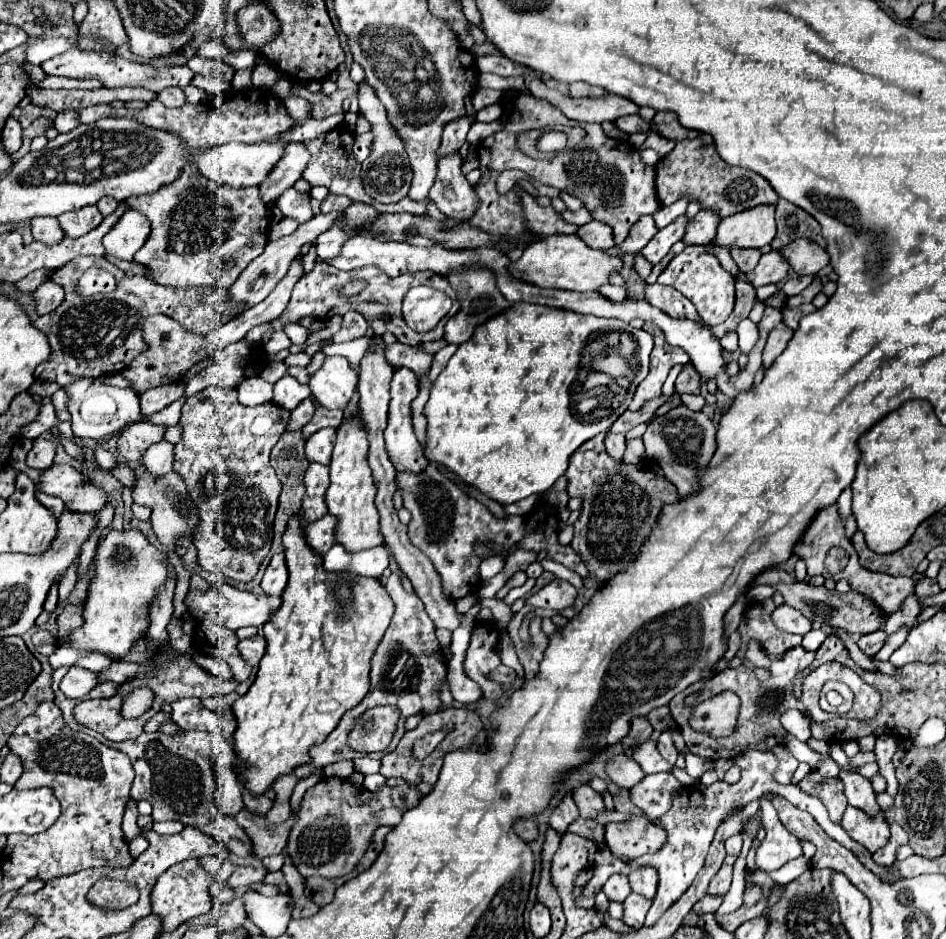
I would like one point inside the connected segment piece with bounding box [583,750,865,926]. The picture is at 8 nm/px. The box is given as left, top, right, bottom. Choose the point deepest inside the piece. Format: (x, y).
(697, 811)

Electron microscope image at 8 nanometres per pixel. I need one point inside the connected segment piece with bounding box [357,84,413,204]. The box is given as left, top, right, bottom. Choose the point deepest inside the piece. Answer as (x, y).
(386, 174)

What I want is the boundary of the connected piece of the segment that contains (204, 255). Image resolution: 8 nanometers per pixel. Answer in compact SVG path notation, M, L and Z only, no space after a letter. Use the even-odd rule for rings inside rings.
M183 174L177 182L163 186L157 194L147 194L143 198L125 200L135 210L143 212L151 222L151 236L139 254L147 254L147 260L163 260L163 264L171 264L171 278L167 274L147 274L151 280L163 286L177 288L193 288L193 286L215 286L223 274L223 264L239 258L257 258L267 244L269 218L265 216L265 204L259 198L257 188L231 188L217 186L217 182L205 182L205 178ZM213 270L219 278L213 278Z

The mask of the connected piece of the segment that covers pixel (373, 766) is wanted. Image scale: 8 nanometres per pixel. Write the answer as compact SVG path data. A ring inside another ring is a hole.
M369 757L358 758L354 760L355 770L364 775L379 773L381 761Z

